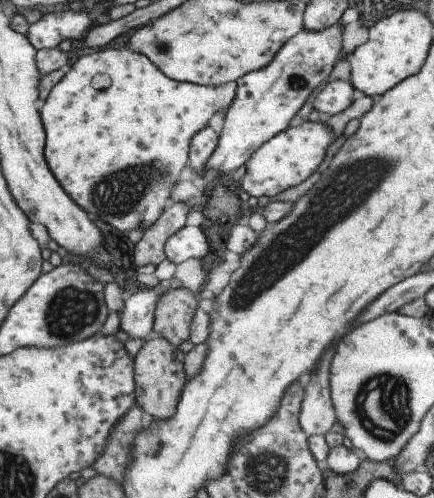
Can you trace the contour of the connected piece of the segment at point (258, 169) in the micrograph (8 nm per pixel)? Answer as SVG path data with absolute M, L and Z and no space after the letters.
M324 118L316 122L307 120L298 126L288 127L251 156L246 164L246 173L240 181L240 187L253 200L262 196L271 199L292 186L302 184L320 168L328 154L328 148L336 138L335 130L326 124Z

